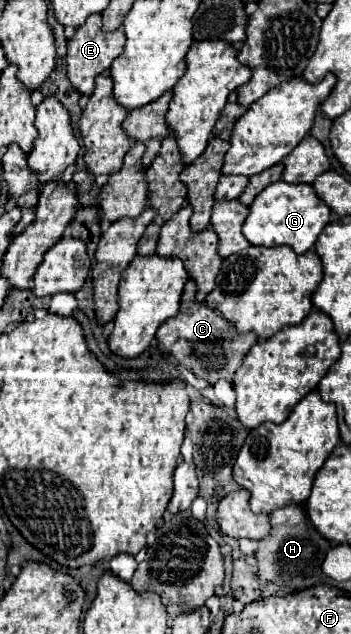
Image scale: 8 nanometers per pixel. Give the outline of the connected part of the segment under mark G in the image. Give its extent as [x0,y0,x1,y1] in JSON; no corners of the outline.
[244,180,332,254]

